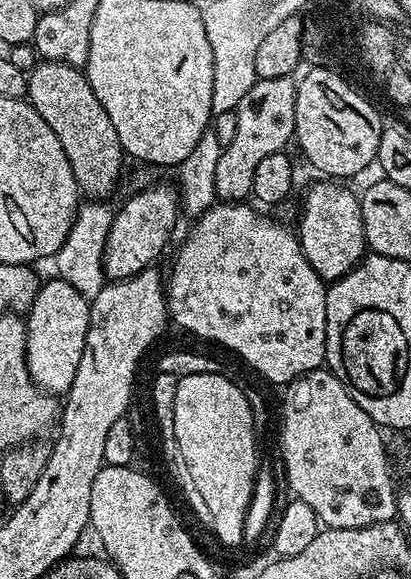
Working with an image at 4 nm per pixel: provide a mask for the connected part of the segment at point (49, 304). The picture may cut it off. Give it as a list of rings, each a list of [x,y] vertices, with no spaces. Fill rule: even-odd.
[[[52,277],[49,283],[44,281],[39,284],[39,291],[26,312],[24,360],[28,366],[30,377],[37,387],[53,397],[60,397],[67,393],[74,381],[74,373],[78,373],[78,361],[82,361],[82,353],[86,345],[89,306],[90,300],[82,293],[78,293],[78,289],[74,289],[74,285],[70,285],[65,279]]]

